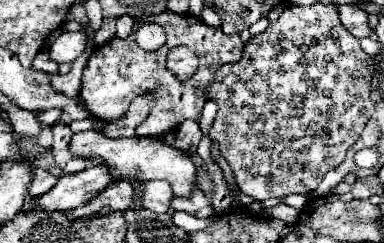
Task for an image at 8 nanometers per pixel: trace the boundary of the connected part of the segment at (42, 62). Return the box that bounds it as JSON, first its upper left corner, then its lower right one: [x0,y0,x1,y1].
[32,50,58,74]

